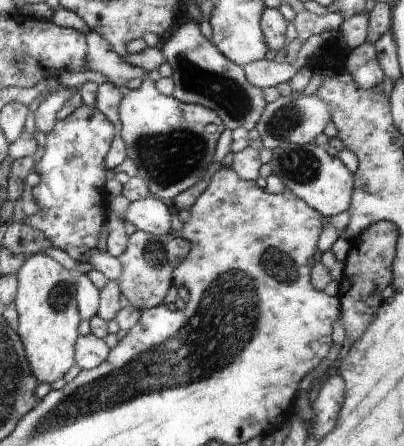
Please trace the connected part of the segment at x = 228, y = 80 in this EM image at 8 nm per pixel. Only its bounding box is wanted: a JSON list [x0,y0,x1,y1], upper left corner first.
[161,19,267,131]

